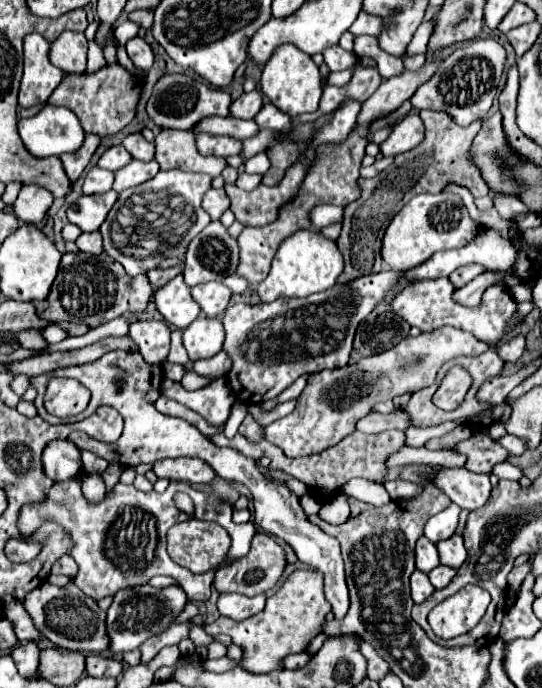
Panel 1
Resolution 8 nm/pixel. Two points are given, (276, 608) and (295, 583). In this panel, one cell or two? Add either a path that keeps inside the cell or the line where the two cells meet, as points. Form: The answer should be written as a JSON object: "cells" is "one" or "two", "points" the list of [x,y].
{"cells":"one","points":[[290,597]]}

